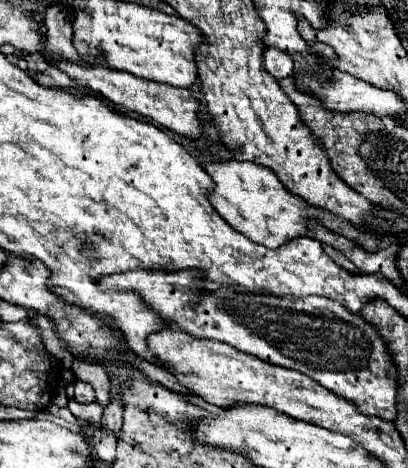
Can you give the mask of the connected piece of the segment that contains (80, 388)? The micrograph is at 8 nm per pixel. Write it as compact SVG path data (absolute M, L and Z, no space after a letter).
M76 381L74 383L74 399L78 403L92 403L96 397L94 397L94 389L92 385L84 383L84 381Z

